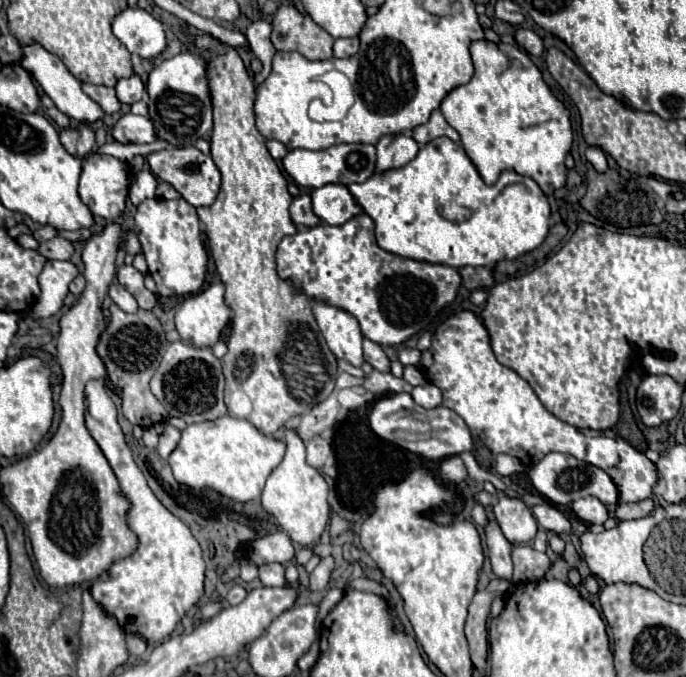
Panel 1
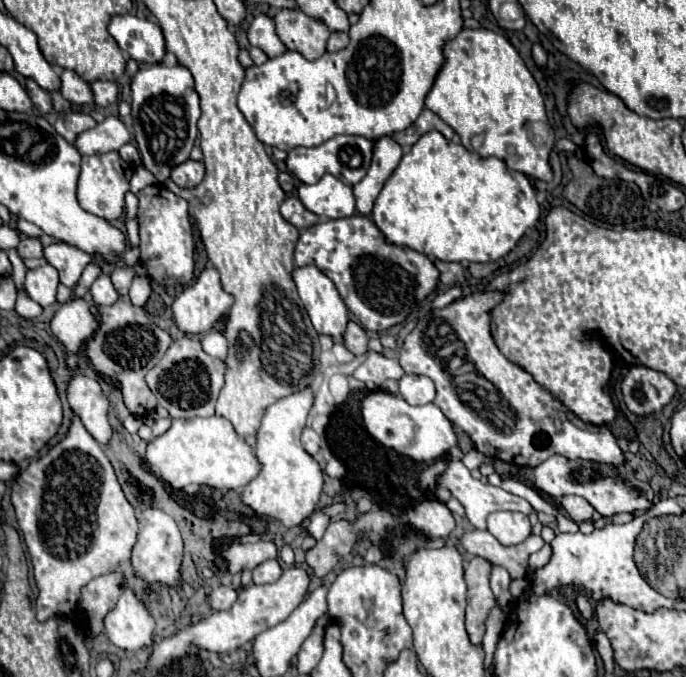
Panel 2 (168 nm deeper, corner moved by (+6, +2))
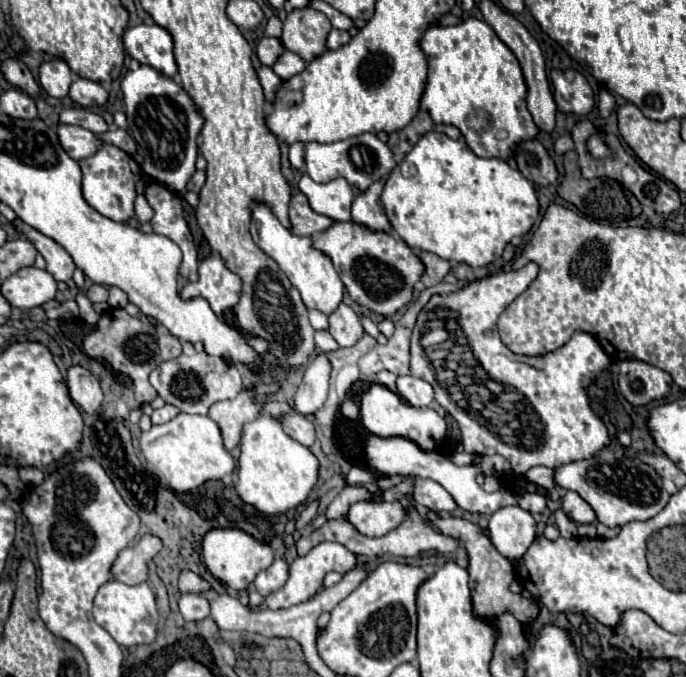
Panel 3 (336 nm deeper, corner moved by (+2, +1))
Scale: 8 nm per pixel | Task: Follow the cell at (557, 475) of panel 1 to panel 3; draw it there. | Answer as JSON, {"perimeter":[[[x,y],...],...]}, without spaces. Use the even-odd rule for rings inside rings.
{"perimeter":[[[601,457],[573,461],[555,469],[555,483],[563,489],[579,493],[595,511],[597,519],[607,527],[625,525],[631,521],[645,521],[657,515],[669,501],[669,493],[661,485],[661,477],[639,459],[605,461]]]}

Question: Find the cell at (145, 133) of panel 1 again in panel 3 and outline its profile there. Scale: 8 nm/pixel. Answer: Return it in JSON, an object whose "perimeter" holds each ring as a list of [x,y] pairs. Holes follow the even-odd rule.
{"perimeter":[[[59,125],[59,141],[63,149],[77,161],[95,155],[105,145],[95,133],[73,125]]]}

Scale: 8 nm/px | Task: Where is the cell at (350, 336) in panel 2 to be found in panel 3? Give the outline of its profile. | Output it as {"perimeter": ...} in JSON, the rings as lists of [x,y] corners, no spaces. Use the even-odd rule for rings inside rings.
{"perimeter":[[[341,303],[339,309],[329,315],[329,333],[341,347],[351,347],[355,345],[355,341],[359,341],[359,337],[363,337],[365,331],[357,313],[345,303]]]}

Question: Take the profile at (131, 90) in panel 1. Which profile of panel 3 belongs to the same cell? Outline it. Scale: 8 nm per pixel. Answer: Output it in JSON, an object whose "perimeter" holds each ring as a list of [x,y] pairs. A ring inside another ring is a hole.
{"perimeter":[[[75,79],[69,91],[69,97],[83,107],[101,107],[107,103],[109,93],[103,89],[101,83],[87,81],[87,79]]]}

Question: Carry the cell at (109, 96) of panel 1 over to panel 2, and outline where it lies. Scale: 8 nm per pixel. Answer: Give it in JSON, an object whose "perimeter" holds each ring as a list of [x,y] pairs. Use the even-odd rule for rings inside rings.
{"perimeter":[[[61,70],[59,74],[59,80],[61,80],[61,88],[59,88],[59,94],[73,102],[73,104],[89,104],[93,106],[93,100],[91,100],[91,88],[85,80],[81,80],[75,72],[71,70]]]}

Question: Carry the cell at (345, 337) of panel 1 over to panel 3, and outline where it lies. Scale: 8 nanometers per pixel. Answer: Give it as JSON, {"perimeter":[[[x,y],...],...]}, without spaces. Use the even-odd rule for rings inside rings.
{"perimeter":[[[263,203],[253,205],[253,219],[251,219],[251,235],[253,241],[273,259],[277,265],[285,271],[289,281],[299,289],[303,303],[307,309],[317,309],[323,315],[331,315],[337,311],[337,307],[343,301],[345,287],[333,269],[333,263],[327,255],[311,247],[311,237],[297,237],[289,229],[285,229],[277,217],[271,213],[271,209]]]}

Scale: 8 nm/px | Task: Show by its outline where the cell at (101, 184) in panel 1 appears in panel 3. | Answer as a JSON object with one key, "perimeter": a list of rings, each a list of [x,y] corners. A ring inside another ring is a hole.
{"perimeter":[[[103,145],[95,155],[81,159],[79,165],[83,171],[83,197],[95,211],[113,221],[127,221],[133,217],[135,183],[141,179],[141,167],[131,155],[115,145]]]}

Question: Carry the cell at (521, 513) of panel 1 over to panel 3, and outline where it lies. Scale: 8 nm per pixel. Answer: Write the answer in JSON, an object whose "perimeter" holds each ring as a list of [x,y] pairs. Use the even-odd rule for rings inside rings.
{"perimeter":[[[503,507],[495,511],[489,517],[487,529],[495,549],[511,561],[519,561],[537,537],[537,523],[533,515],[521,507]]]}

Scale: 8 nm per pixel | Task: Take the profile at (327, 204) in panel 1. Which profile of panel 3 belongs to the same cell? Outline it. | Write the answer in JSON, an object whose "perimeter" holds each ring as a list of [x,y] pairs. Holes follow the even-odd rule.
{"perimeter":[[[307,173],[299,181],[299,191],[307,195],[309,205],[315,213],[327,215],[333,221],[351,221],[351,201],[353,191],[343,177],[329,183],[313,183]]]}

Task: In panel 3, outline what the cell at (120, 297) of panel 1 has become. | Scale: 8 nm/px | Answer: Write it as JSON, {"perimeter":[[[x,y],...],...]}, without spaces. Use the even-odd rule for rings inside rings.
{"perimeter":[[[91,285],[89,289],[87,289],[87,297],[91,299],[91,303],[105,303],[107,301],[107,297],[109,297],[109,291],[107,291],[107,287],[105,285]]]}

